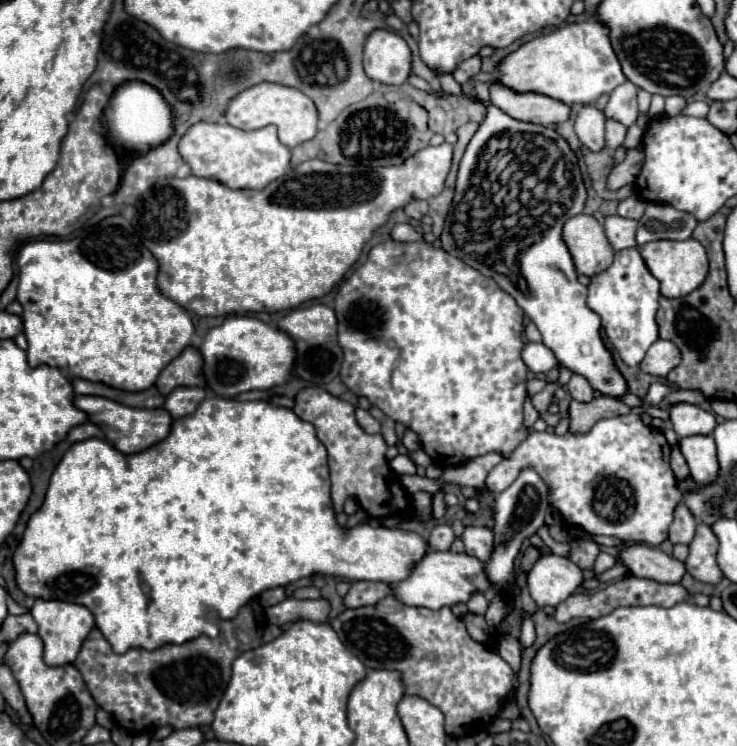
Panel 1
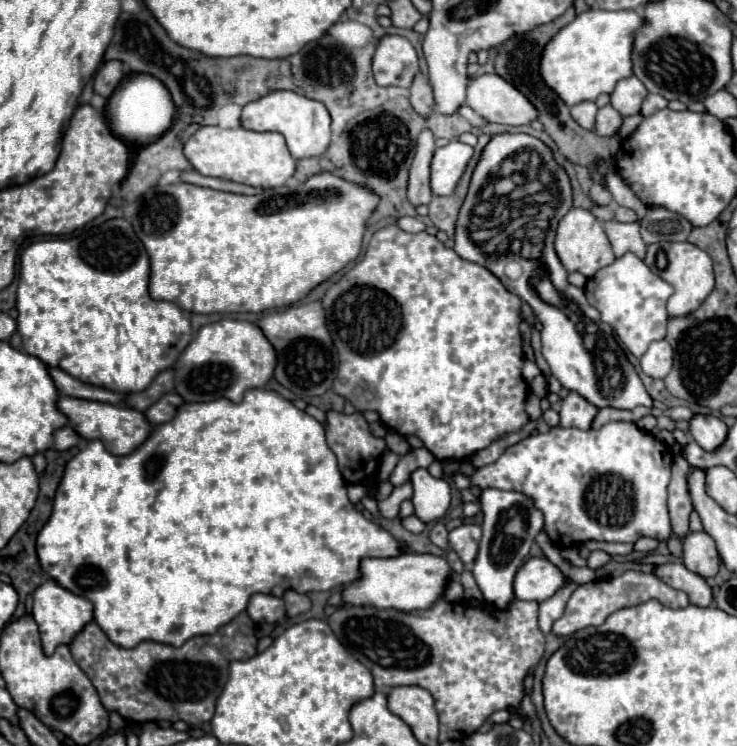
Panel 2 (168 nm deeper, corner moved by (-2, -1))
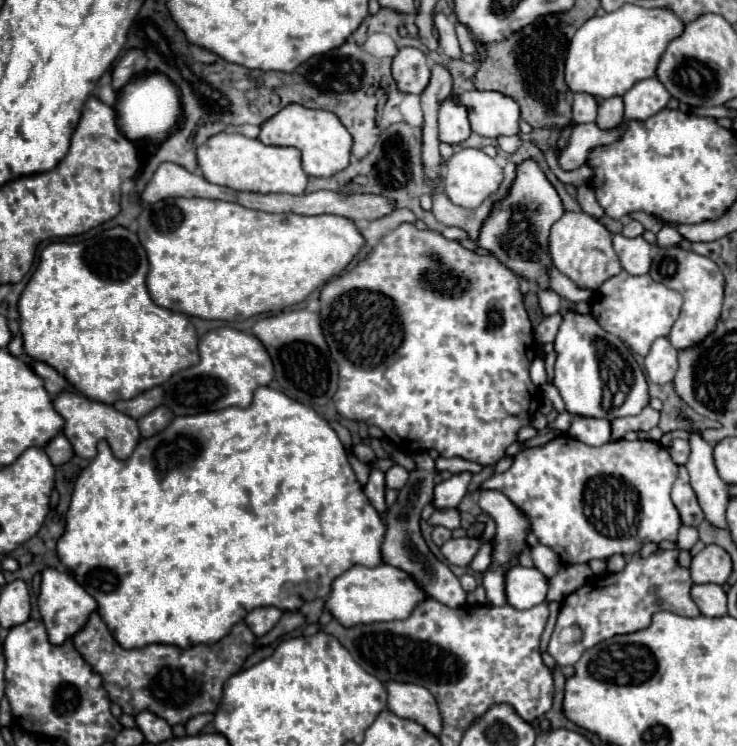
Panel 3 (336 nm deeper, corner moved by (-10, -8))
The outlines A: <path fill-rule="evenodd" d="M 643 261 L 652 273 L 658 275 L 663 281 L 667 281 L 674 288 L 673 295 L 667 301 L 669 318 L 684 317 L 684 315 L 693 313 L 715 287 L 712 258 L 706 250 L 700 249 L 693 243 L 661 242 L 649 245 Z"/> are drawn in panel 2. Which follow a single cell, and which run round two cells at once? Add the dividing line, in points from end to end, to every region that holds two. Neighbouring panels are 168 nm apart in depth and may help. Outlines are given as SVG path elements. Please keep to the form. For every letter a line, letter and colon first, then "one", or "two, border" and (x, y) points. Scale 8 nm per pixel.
A: one

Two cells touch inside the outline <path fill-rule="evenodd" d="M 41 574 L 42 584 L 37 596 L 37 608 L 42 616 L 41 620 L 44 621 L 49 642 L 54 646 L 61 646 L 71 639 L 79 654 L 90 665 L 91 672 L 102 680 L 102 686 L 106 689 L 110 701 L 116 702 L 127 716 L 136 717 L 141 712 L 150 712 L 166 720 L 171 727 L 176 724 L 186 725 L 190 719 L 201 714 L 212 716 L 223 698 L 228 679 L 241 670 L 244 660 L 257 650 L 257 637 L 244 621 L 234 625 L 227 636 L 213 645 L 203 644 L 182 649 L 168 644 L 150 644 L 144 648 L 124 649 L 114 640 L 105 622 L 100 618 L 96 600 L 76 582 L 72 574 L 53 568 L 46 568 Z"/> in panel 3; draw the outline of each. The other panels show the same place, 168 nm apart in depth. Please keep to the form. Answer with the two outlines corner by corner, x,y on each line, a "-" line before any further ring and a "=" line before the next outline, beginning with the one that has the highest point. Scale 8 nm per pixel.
46,568
41,574
42,584
37,596
37,608
42,616
41,620
44,621
49,642
54,646
61,646
84,628
91,614
97,611
98,603
68,571
=
98,611
91,614
84,628
71,640
82,658
90,665
91,672
102,680
102,686
106,689
110,701
116,702
122,708
123,714
136,717
141,712
150,712
166,720
171,727
176,724
186,725
190,719
201,714
212,716
223,698
228,679
242,669
244,660
254,654
258,647
256,635
243,621
234,625
227,636
213,645
203,644
182,649
168,644
150,644
144,648
124,649
114,640

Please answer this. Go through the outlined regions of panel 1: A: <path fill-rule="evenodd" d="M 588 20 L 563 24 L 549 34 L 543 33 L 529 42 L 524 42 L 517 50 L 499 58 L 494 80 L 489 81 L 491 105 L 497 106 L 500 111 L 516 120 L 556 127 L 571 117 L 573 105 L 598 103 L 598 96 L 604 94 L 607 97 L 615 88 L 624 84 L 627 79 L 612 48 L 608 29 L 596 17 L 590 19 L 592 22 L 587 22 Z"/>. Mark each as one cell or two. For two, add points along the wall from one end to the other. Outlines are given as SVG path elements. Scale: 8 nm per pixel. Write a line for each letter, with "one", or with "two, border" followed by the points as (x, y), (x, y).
A: two, border (494, 80), (505, 84), (514, 91), (542, 93), (568, 103), (571, 106)

